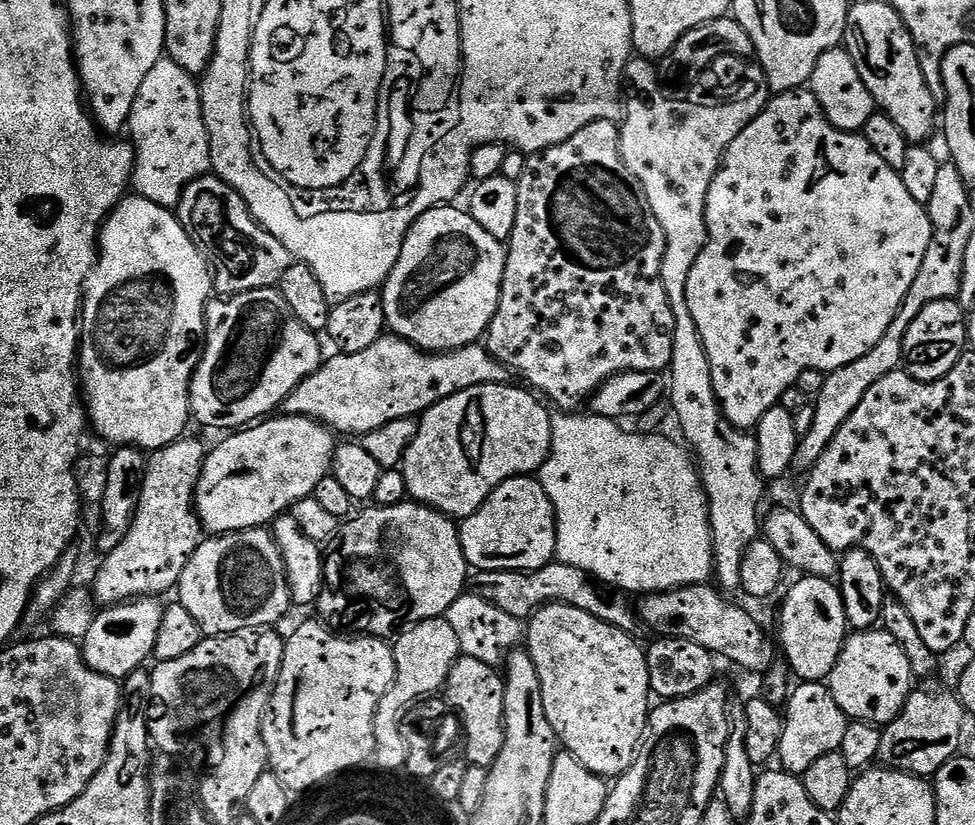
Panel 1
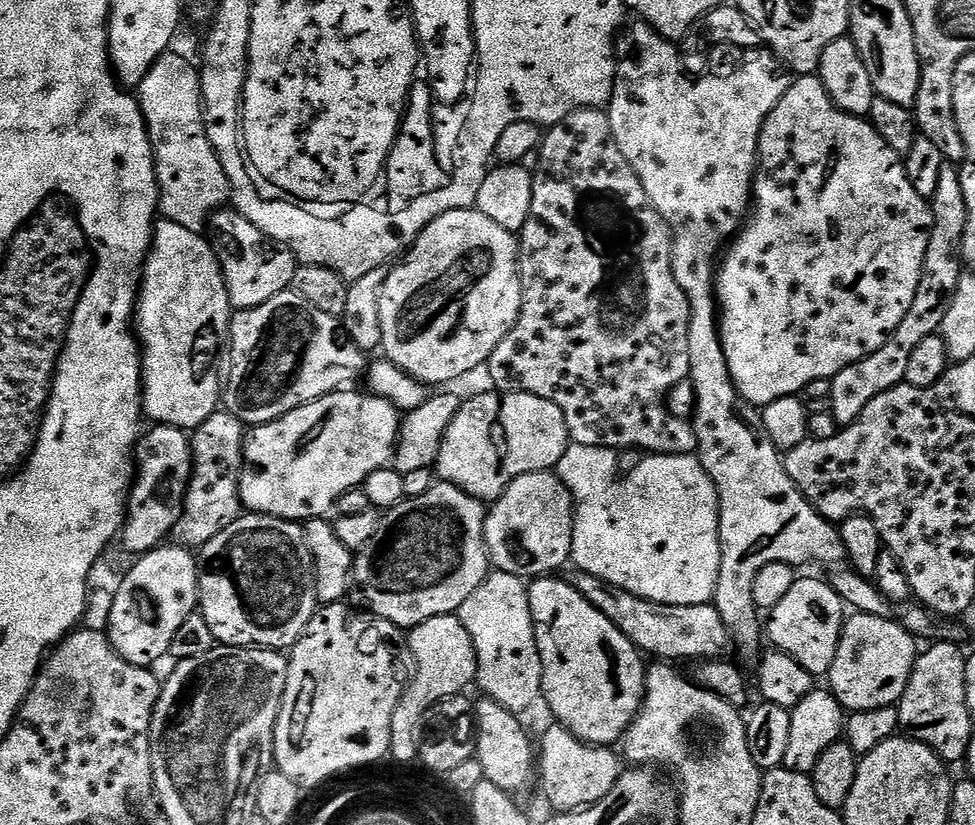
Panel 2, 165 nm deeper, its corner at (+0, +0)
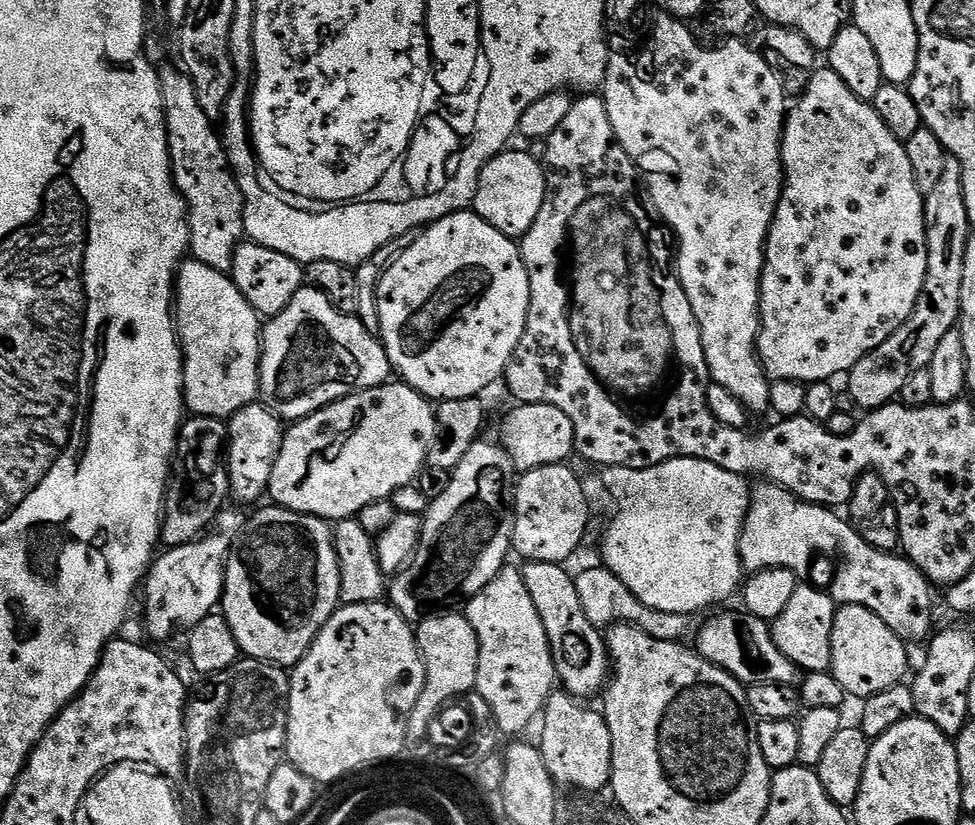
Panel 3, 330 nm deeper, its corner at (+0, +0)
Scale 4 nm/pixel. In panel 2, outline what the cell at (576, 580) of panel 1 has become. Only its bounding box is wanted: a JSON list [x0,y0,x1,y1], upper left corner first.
[571,571,733,662]

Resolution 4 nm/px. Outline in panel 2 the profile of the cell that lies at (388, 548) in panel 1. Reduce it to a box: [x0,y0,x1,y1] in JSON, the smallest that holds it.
[352,482,490,630]

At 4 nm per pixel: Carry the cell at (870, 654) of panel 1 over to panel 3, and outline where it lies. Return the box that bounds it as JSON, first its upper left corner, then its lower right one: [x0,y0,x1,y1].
[832,604,909,698]

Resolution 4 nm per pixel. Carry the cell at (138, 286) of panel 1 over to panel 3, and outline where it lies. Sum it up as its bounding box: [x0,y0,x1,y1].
[174,258,262,418]

